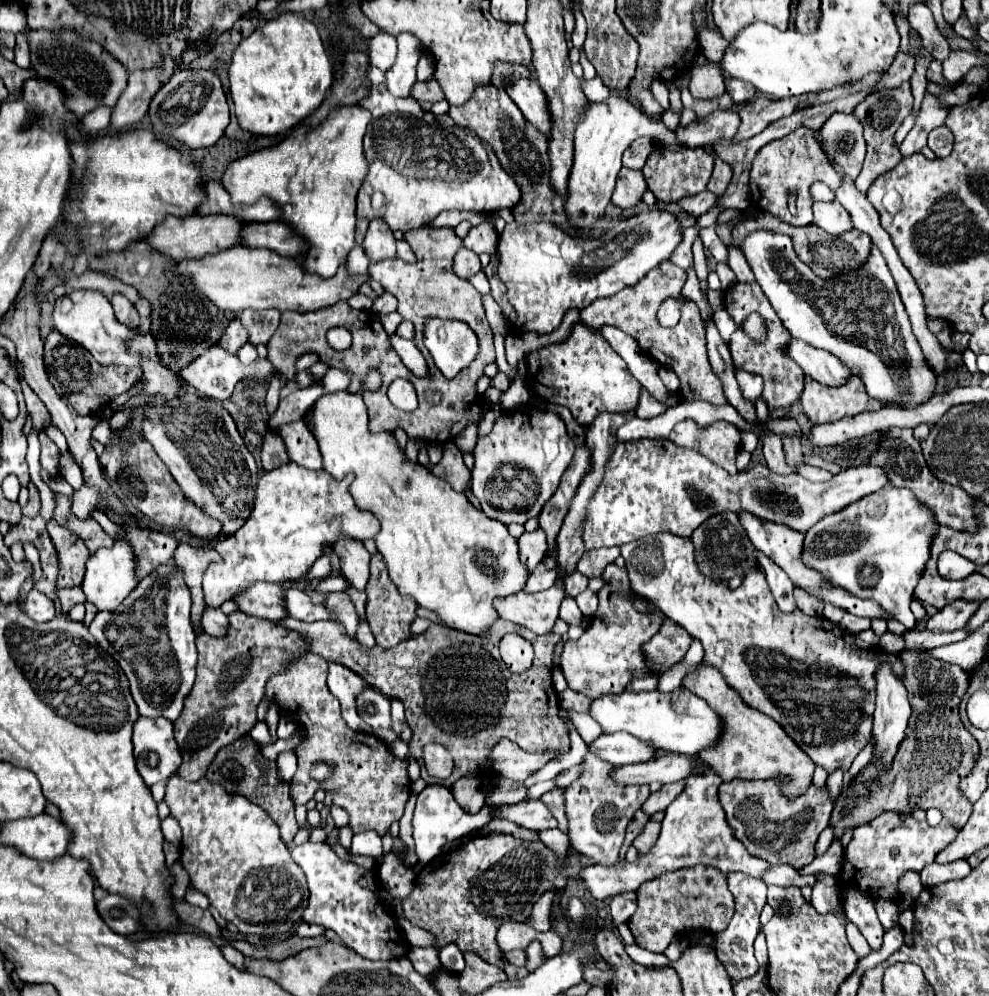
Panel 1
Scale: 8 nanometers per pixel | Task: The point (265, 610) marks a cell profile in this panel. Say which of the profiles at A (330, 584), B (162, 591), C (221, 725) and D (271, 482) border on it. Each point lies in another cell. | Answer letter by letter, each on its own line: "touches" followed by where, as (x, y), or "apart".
A: apart
B: apart
C: touches (258, 617)
D: touches (254, 583)

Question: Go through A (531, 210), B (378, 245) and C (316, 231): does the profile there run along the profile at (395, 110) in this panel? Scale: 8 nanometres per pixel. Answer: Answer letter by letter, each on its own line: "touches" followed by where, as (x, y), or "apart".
A: touches (494, 154)
B: touches (384, 222)
C: touches (368, 110)

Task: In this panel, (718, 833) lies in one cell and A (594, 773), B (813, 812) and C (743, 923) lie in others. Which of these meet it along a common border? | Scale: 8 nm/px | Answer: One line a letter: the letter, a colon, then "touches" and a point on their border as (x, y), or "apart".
A: touches (607, 865)
B: touches (724, 810)
C: touches (744, 874)

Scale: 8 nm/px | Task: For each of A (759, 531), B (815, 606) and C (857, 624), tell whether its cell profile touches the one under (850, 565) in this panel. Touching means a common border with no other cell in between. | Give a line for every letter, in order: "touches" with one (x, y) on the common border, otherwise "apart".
A: touches (839, 585)
B: apart
C: apart

